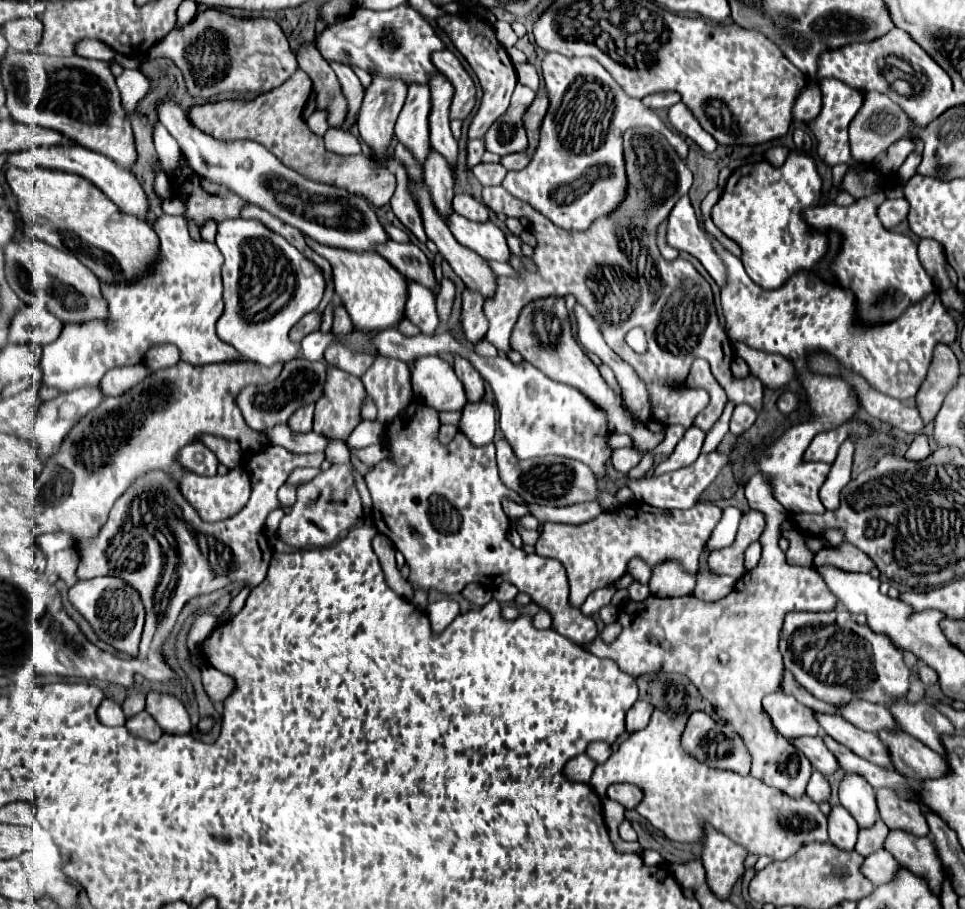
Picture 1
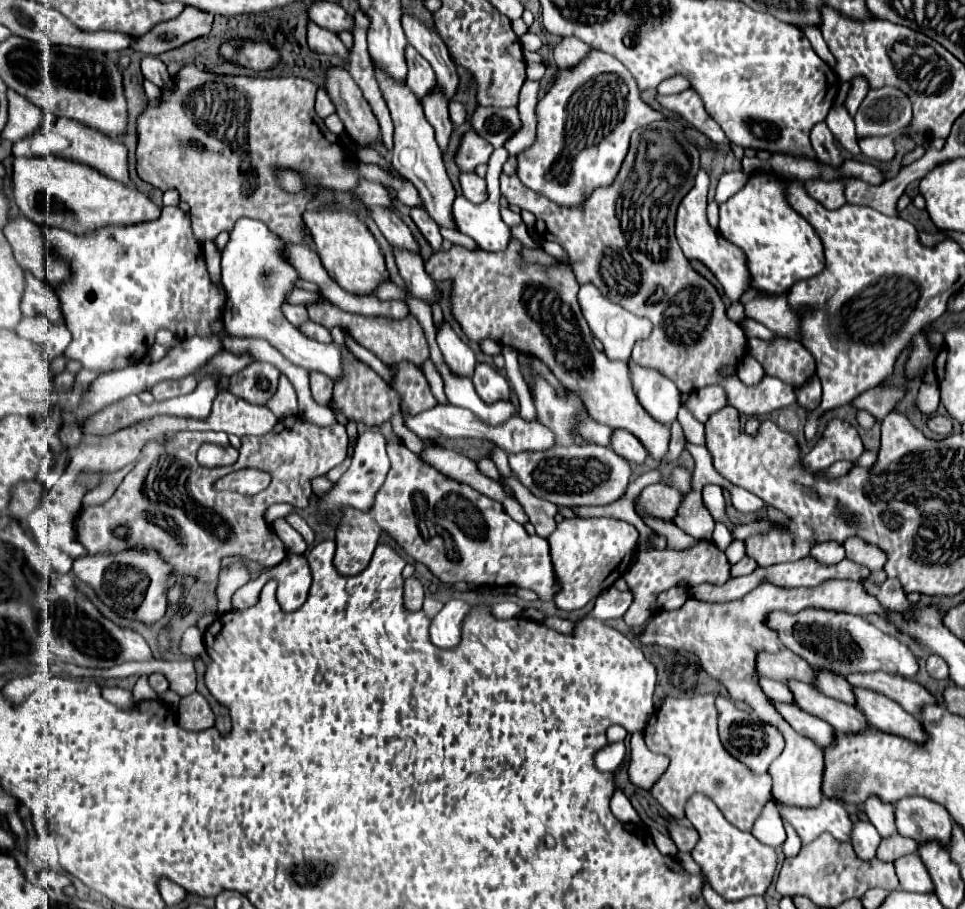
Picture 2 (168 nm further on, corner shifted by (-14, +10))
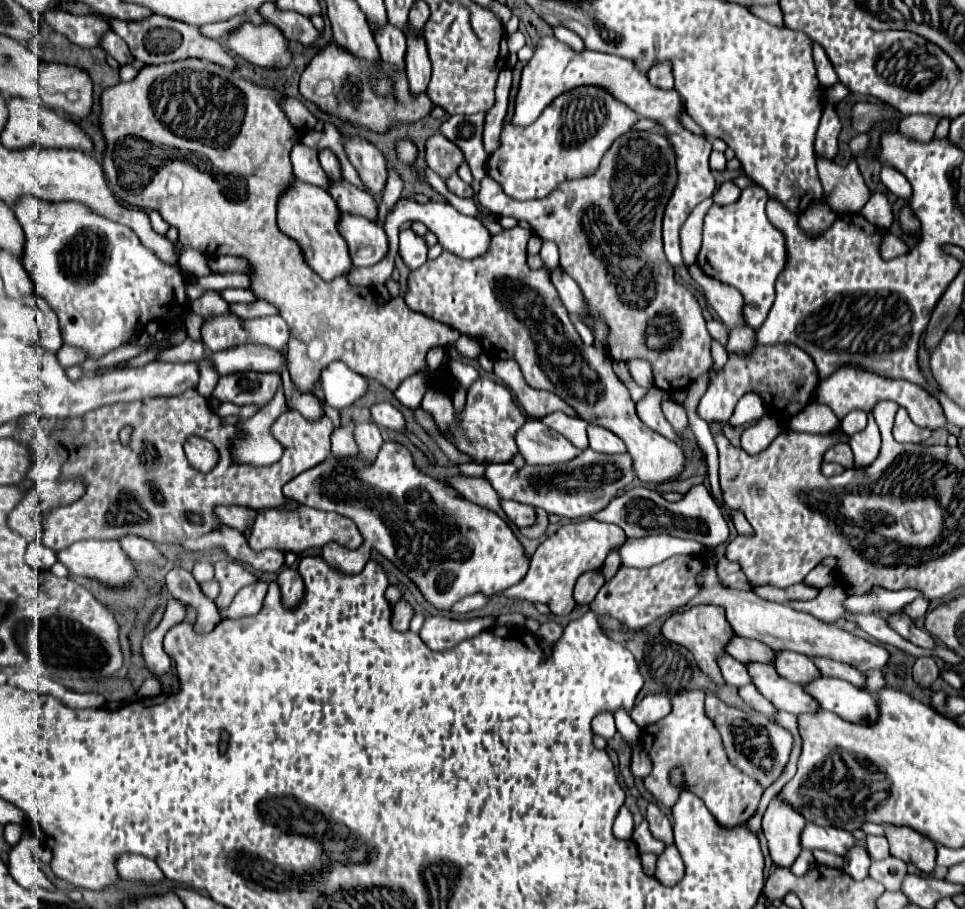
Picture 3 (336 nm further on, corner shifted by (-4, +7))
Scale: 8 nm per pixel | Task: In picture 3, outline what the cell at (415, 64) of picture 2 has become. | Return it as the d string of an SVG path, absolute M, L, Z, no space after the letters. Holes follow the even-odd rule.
M387 24L381 28L381 32L373 32L373 38L377 40L377 48L381 52L381 58L393 66L403 68L405 66L405 36L403 32L397 32L393 24Z

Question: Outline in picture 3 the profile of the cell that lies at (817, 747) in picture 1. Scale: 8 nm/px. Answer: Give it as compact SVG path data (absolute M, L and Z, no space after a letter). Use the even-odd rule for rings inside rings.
M753 684L741 686L741 688L739 688L739 696L741 696L753 710L757 710L757 712L769 716L769 718L773 718L773 714L777 712L777 710L773 708L773 704L769 704L769 700L765 700L765 698L757 692L757 688L755 688Z

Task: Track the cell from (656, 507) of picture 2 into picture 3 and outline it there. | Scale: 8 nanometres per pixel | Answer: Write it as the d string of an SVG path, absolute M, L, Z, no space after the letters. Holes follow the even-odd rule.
M695 484L689 488L687 494L679 502L667 502L663 496L659 496L655 490L649 488L631 488L625 494L613 498L607 508L597 512L593 518L601 522L617 524L621 530L625 530L627 538L645 538L651 534L671 534L675 538L685 540L697 540L699 544L711 548L717 544L725 544L729 536L729 526L723 516L721 506L715 498L711 498L709 490L703 484Z

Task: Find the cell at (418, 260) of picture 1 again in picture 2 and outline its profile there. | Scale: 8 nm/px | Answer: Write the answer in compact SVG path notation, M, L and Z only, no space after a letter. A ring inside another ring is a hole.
M373 207L371 217L373 217L373 221L379 227L379 231L389 241L391 247L407 249L411 253L421 253L421 247L419 247L417 239L413 237L411 229L393 211L389 211L385 207Z

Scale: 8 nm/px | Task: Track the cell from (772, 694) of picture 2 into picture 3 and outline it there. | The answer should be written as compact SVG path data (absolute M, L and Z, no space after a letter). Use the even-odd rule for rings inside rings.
M721 654L717 658L717 666L719 666L719 670L721 670L721 674L723 674L723 678L725 678L727 684L733 684L737 688L745 686L745 684L751 684L747 668L739 660L735 660L733 656Z

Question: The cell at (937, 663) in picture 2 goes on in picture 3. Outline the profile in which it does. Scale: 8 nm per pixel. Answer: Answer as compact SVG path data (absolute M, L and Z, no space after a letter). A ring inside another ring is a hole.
M923 656L923 658L917 658L917 662L913 664L911 676L921 688L929 688L939 678L939 668L933 658Z

